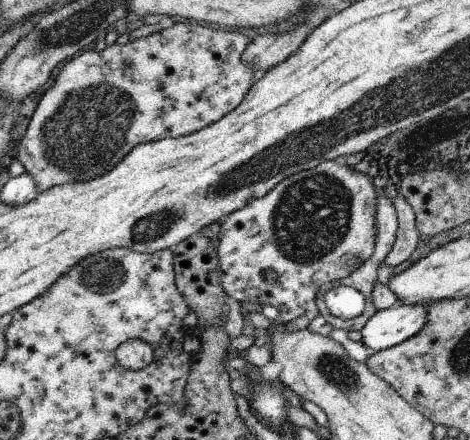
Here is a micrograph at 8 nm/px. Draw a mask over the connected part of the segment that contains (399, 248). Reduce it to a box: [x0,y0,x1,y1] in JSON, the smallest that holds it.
[382,193,418,269]

